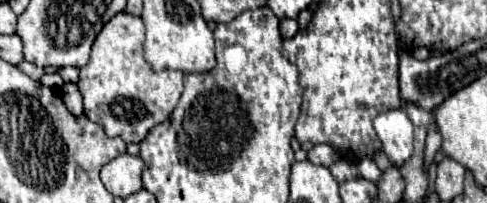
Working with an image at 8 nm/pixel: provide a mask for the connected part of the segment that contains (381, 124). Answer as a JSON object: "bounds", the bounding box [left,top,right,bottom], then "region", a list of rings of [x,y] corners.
{"bounds":[373,107,413,167],"region":[[[403,107],[379,113],[373,127],[383,145],[385,155],[395,167],[401,167],[413,153],[413,125]]]}

